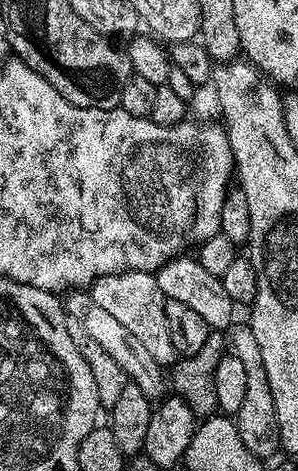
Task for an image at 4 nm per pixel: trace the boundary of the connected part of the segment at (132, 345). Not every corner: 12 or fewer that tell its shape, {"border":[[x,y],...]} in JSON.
{"border":[[84,288],[69,289],[65,315],[98,340],[149,400],[166,390],[154,356]]}

